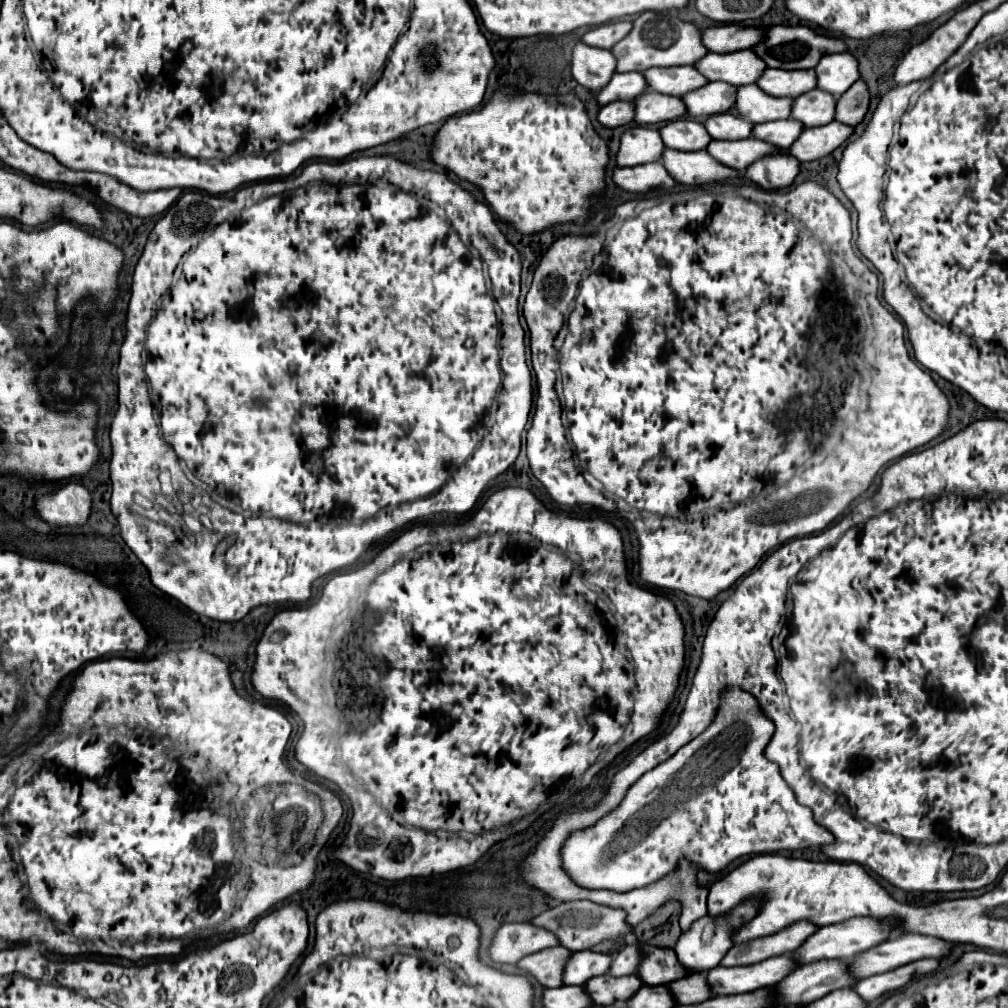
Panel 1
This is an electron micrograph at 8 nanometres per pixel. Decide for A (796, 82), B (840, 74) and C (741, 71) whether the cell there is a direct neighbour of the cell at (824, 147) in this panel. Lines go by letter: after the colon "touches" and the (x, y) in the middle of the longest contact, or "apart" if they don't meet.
A: apart
B: apart
C: apart

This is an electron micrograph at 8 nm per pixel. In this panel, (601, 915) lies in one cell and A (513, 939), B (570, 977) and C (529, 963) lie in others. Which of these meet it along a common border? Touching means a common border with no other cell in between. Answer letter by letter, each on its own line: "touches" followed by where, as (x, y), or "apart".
A: touches (544, 929)
B: touches (580, 950)
C: touches (564, 947)

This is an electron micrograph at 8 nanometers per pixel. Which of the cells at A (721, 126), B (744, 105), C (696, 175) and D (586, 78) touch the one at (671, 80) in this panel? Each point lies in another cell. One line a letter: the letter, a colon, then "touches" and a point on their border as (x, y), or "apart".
A: apart
B: apart
C: apart
D: apart

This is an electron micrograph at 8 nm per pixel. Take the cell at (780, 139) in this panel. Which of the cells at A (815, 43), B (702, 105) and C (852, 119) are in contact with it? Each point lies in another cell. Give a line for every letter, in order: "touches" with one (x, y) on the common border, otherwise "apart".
A: apart
B: apart
C: apart

